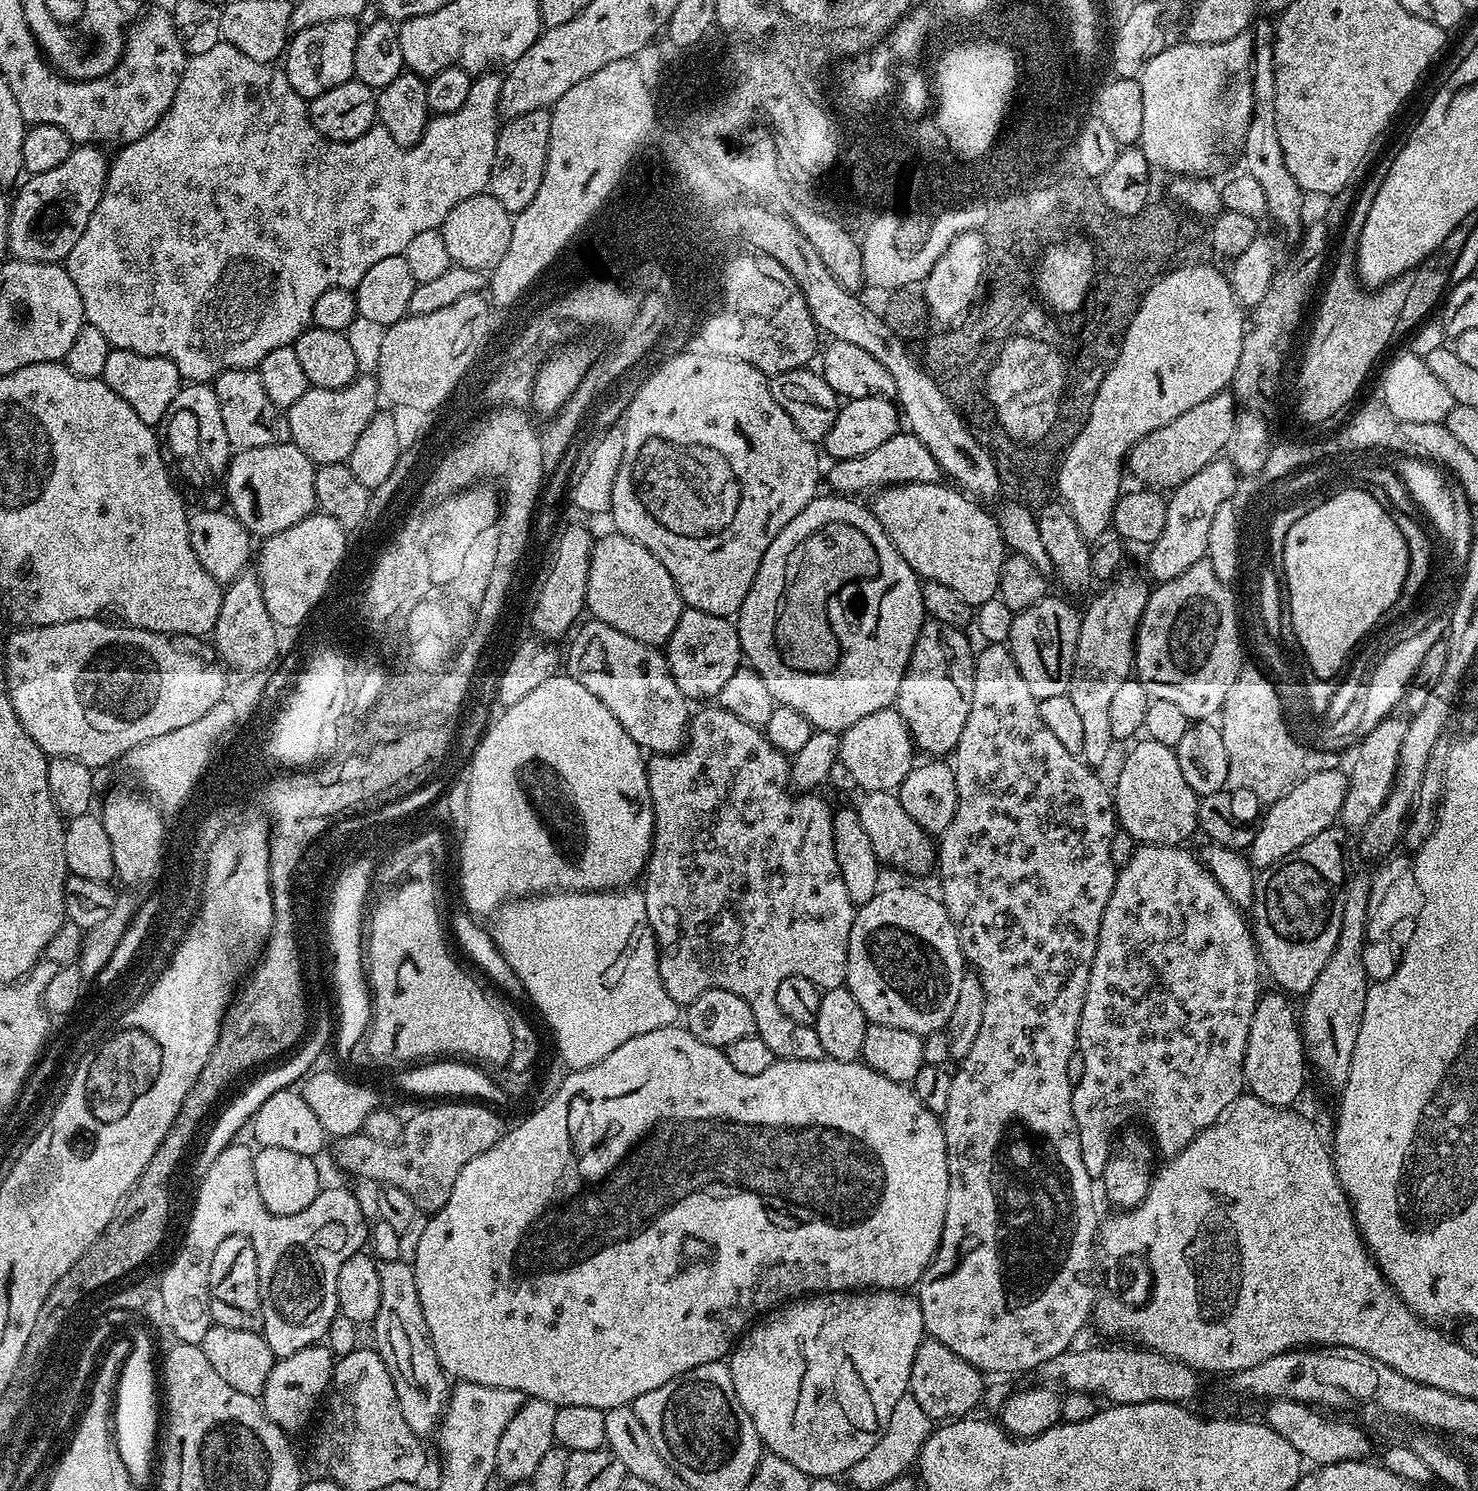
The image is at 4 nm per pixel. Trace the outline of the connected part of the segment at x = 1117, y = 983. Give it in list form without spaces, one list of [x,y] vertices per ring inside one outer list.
[[[1141,843],[1134,850],[1130,862],[1126,862],[1126,866],[1118,869],[1110,902],[1106,902],[1106,910],[1102,914],[1102,926],[1098,930],[1094,962],[1090,966],[1090,982],[1086,986],[1082,1018],[1076,1035],[1078,1055],[1084,1064],[1082,1082],[1074,1085],[1072,1090],[1074,1122],[1078,1126],[1078,1142],[1082,1142],[1082,1163],[1086,1165],[1086,1170],[1093,1178],[1102,1176],[1109,1147],[1118,1130],[1128,1124],[1127,1120],[1132,1120],[1135,1116],[1145,1120],[1152,1127],[1151,1135],[1154,1137],[1159,1155],[1171,1158],[1177,1156],[1199,1132],[1209,1128],[1222,1114],[1222,1110],[1226,1110],[1230,1102],[1237,1100],[1246,1088],[1244,1083],[1246,1042],[1250,1038],[1250,1022],[1254,1018],[1256,1004],[1262,995],[1260,953],[1256,950],[1256,942],[1245,913],[1237,908],[1234,902],[1230,902],[1226,890],[1222,890],[1222,886],[1214,882],[1203,859],[1197,853],[1195,856],[1186,849],[1187,847],[1174,844]]]

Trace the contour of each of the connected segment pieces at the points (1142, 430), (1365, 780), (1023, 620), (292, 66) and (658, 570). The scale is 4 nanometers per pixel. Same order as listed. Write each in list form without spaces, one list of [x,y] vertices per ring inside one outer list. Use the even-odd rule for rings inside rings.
[[[1219,267],[1177,272],[1148,296],[1132,331],[1124,334],[1124,345],[1120,347],[1118,358],[1106,378],[1102,378],[1102,386],[1098,386],[1098,394],[1092,403],[1092,412],[1060,461],[1054,481],[1058,496],[1060,492],[1059,499],[1067,504],[1068,513],[1088,541],[1099,541],[1105,535],[1103,532],[1109,531],[1115,504],[1122,495],[1120,475],[1125,475],[1128,451],[1154,430],[1166,426],[1166,422],[1174,422],[1178,414],[1186,414],[1190,406],[1206,402],[1206,398],[1225,391],[1231,385],[1242,352],[1245,329],[1245,309],[1237,302],[1227,275],[1223,271],[1220,273]]]
[[[1392,714],[1387,719],[1381,721],[1378,726],[1374,726],[1364,738],[1359,741],[1356,752],[1356,765],[1350,768],[1348,777],[1348,793],[1342,802],[1342,810],[1338,817],[1339,823],[1343,825],[1349,833],[1359,834],[1378,814],[1382,802],[1392,789],[1392,783],[1398,770],[1398,758],[1402,750],[1402,738],[1406,738],[1406,723],[1399,720],[1398,715]]]
[[[1052,594],[1015,613],[1010,626],[1007,647],[1018,666],[1018,674],[1026,681],[1036,701],[1058,698],[1068,691],[1070,674],[1080,637],[1080,616],[1064,600],[1055,600]]]
[[[331,20],[303,28],[289,39],[282,67],[298,95],[311,98],[326,94],[326,90],[334,90],[334,86],[353,79],[354,50],[361,34],[356,26],[356,20]]]
[[[619,534],[611,535],[604,536],[601,540],[599,537],[592,545],[586,582],[586,608],[591,619],[606,622],[606,626],[614,626],[614,630],[622,630],[622,634],[630,634],[630,638],[643,644],[667,645],[670,634],[674,634],[674,626],[678,626],[680,613],[686,607],[674,586],[674,578],[670,578],[666,566],[662,566],[662,562],[658,562],[658,558],[654,558],[646,546]]]

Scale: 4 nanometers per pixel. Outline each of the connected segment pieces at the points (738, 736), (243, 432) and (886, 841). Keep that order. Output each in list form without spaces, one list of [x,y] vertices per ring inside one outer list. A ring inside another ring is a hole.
[[[704,706],[700,713],[693,715],[688,722],[688,735],[684,747],[678,752],[652,754],[647,757],[648,789],[652,799],[654,830],[652,831],[652,853],[648,855],[648,867],[642,873],[642,891],[646,902],[646,914],[650,918],[652,933],[656,935],[658,954],[658,974],[666,994],[674,1002],[687,1006],[706,990],[730,990],[738,994],[754,1010],[756,1035],[774,1050],[781,1060],[823,1060],[822,1042],[811,1024],[799,1024],[794,1018],[786,1018],[778,1010],[778,982],[782,978],[801,976],[814,982],[821,990],[841,987],[848,979],[848,943],[850,930],[856,917],[856,908],[850,894],[846,894],[846,882],[842,882],[842,870],[834,854],[834,826],[832,825],[833,805],[828,805],[820,794],[793,794],[790,791],[790,760],[785,753],[778,751],[757,725],[742,722],[734,714],[719,706]]]
[[[250,368],[226,370],[216,376],[214,387],[218,394],[218,407],[222,410],[222,423],[226,426],[226,438],[230,438],[233,449],[278,446],[291,441],[285,409],[270,402],[259,371]]]
[[[895,791],[890,792],[864,792],[861,795],[858,811],[862,818],[862,827],[870,837],[870,846],[874,846],[874,854],[881,865],[893,864],[912,876],[924,876],[933,871],[938,860],[938,848],[933,837],[906,810],[902,810],[902,802]]]

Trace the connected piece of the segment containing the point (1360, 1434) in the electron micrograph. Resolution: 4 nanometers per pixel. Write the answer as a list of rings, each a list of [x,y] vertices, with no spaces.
[[[1270,1400],[1262,1416],[1263,1423],[1269,1424],[1274,1431],[1282,1434],[1294,1450],[1303,1456],[1309,1465],[1337,1464],[1351,1460],[1368,1460],[1372,1452],[1372,1440],[1364,1428],[1347,1424],[1344,1420],[1327,1420],[1323,1411],[1301,1404],[1299,1400]]]

